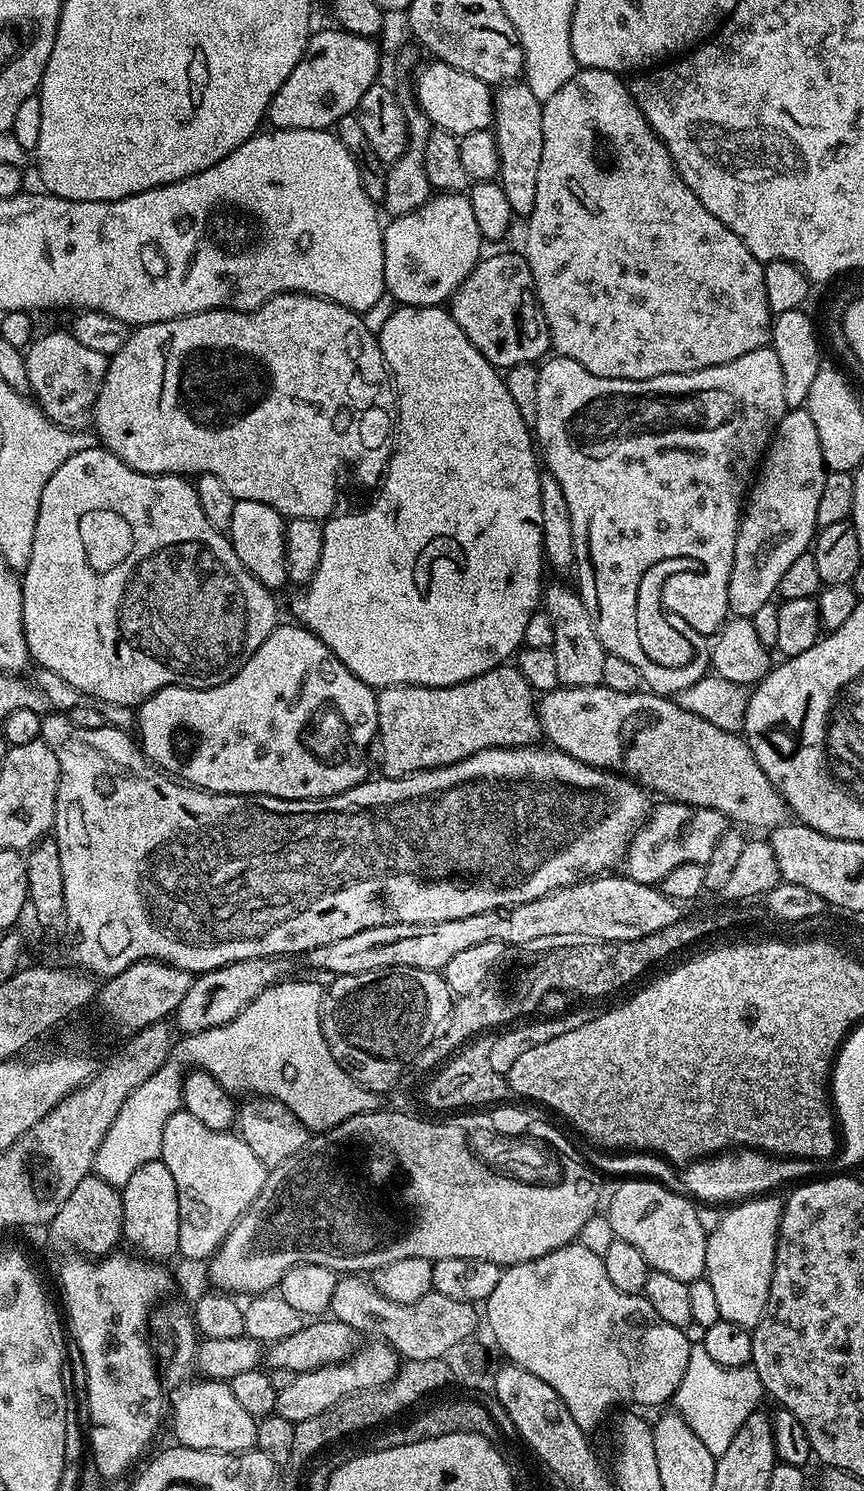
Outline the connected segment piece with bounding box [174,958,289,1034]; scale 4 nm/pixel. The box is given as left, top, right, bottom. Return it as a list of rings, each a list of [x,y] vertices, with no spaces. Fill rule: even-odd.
[[[284,958],[239,960],[209,972],[199,973],[193,979],[190,990],[186,990],[186,998],[182,998],[182,1002],[178,1002],[174,1013],[174,1021],[176,1020],[177,1024],[175,1027],[177,1029],[180,1027],[181,1033],[191,1034],[205,1032],[214,1026],[222,1026],[226,1022],[238,1018],[238,1014],[242,1014],[242,1010],[246,1010],[246,1006],[250,1006],[250,1002],[254,1002],[254,998],[258,998],[258,994],[262,994],[267,988],[280,983],[289,975],[286,961],[287,959]]]

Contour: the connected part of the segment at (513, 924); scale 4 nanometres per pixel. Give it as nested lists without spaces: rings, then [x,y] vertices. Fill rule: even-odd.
[[[601,874],[507,910],[470,914],[470,918],[454,918],[454,922],[387,924],[358,930],[358,934],[350,934],[350,938],[338,938],[338,942],[326,942],[326,946],[310,950],[306,960],[310,967],[320,972],[332,972],[333,977],[376,972],[379,968],[394,966],[440,972],[454,954],[482,942],[515,946],[534,942],[534,938],[550,938],[550,934],[581,935],[599,941],[646,938],[678,923],[682,919],[680,908],[677,901],[653,885],[634,882],[623,874]]]

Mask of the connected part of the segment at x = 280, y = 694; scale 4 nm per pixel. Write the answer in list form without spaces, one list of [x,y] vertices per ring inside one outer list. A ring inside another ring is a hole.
[[[277,623],[266,642],[254,650],[246,666],[242,666],[234,678],[213,688],[163,688],[139,705],[134,716],[134,728],[140,731],[138,743],[144,757],[161,772],[171,773],[172,744],[176,748],[192,744],[192,749],[176,760],[180,767],[179,775],[193,788],[222,794],[322,800],[326,796],[336,796],[339,792],[350,790],[355,784],[364,783],[366,777],[361,774],[360,768],[320,768],[312,756],[304,756],[304,748],[300,748],[300,740],[296,740],[296,736],[300,736],[304,716],[308,716],[308,712],[312,712],[320,700],[336,700],[336,704],[340,704],[340,712],[348,716],[348,724],[356,728],[356,744],[371,745],[378,736],[376,692],[366,682],[350,674],[342,661],[309,628],[291,623]]]

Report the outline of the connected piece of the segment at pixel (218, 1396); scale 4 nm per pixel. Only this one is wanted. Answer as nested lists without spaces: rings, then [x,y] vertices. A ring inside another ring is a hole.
[[[197,1379],[197,1384],[192,1384],[176,1400],[176,1405],[171,1405],[172,1432],[176,1435],[175,1443],[182,1448],[206,1450],[207,1452],[251,1452],[256,1448],[257,1417],[246,1414],[238,1398],[234,1398],[231,1383],[223,1380]]]

